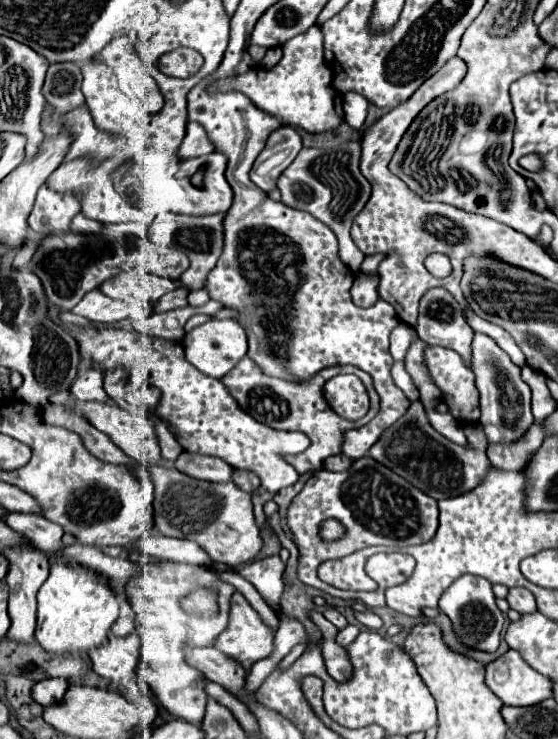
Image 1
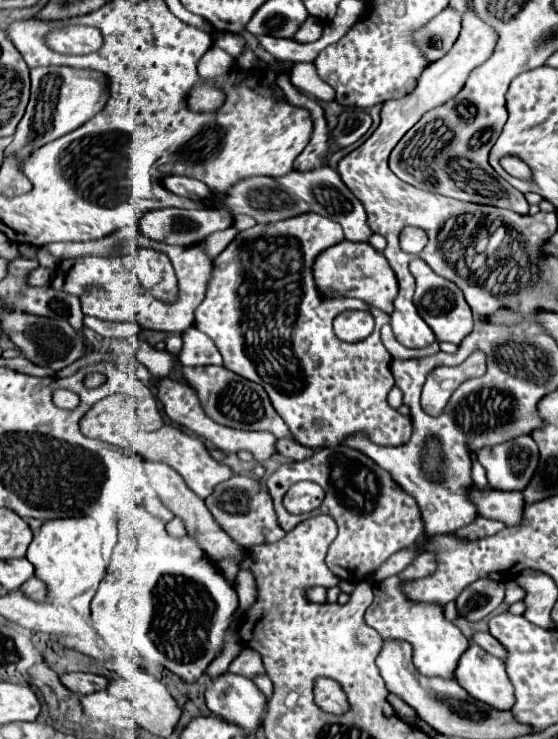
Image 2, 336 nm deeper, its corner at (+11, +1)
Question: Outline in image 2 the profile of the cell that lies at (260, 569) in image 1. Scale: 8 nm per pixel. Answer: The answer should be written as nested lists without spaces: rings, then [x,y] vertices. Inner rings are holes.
[[[144,506],[142,508],[136,508],[132,514],[124,514],[118,518],[116,522],[116,530],[118,530],[118,542],[114,546],[114,552],[112,552],[112,558],[110,558],[110,564],[106,568],[106,574],[104,574],[104,580],[100,582],[98,590],[96,590],[96,596],[92,598],[92,604],[90,604],[90,610],[92,610],[92,624],[94,628],[98,630],[98,634],[104,638],[104,642],[114,650],[114,652],[122,652],[122,654],[138,654],[140,658],[144,658],[146,662],[154,662],[154,664],[160,664],[164,668],[168,668],[170,672],[178,674],[182,680],[186,682],[194,682],[198,680],[206,666],[216,658],[216,654],[220,652],[222,644],[224,644],[224,632],[230,624],[230,616],[232,612],[236,610],[238,606],[238,596],[236,596],[236,590],[232,586],[228,586],[226,578],[222,576],[222,572],[218,570],[216,564],[212,564],[208,560],[208,556],[202,552],[202,548],[196,544],[196,540],[192,540],[192,536],[182,536],[182,538],[174,538],[166,532],[166,522],[152,516]]]

